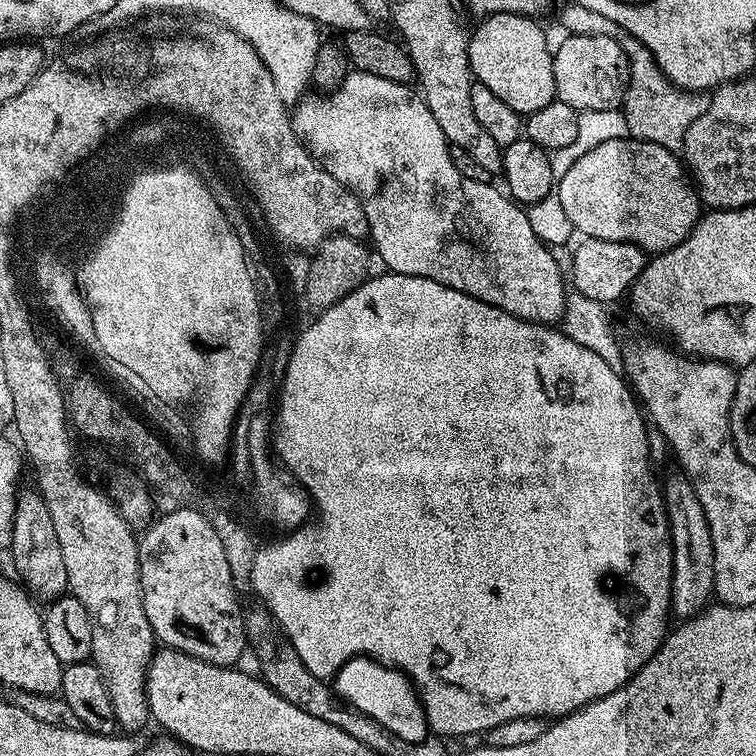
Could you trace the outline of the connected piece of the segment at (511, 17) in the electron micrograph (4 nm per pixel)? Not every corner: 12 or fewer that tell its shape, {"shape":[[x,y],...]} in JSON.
{"shape":[[530,16],[483,17],[475,83],[510,110],[556,99],[553,49]]}

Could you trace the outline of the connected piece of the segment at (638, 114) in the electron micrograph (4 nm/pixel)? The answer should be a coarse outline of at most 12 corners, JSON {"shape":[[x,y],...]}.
{"shape":[[568,2],[565,33],[602,34],[630,66],[622,111],[633,140],[679,153],[711,95],[670,83],[610,18]]}

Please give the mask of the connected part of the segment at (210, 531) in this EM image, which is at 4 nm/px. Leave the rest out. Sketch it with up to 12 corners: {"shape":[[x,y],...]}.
{"shape":[[173,507],[138,540],[161,645],[236,666],[245,609],[218,533]]}

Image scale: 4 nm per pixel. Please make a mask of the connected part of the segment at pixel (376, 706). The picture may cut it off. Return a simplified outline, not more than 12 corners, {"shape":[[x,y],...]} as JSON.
{"shape":[[353,656],[332,686],[349,707],[406,742],[430,734],[400,669]]}

